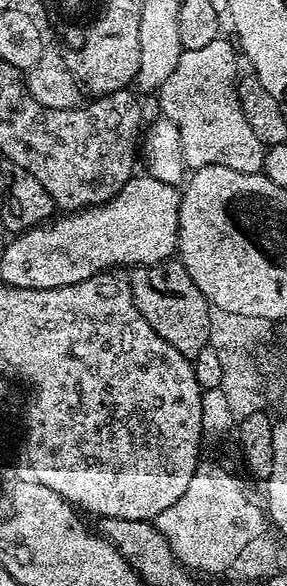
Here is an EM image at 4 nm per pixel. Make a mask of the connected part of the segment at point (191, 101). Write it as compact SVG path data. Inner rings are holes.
M218 37L203 49L182 50L179 65L175 65L171 77L167 77L167 81L163 81L163 85L159 89L159 95L161 95L160 114L171 120L179 129L182 157L185 159L186 168L196 169L211 165L223 165L227 169L235 169L239 173L255 175L264 168L267 147L247 121L245 110L241 107L239 83L237 87L237 55L239 59L239 51L234 44L233 47L225 40L225 37Z

